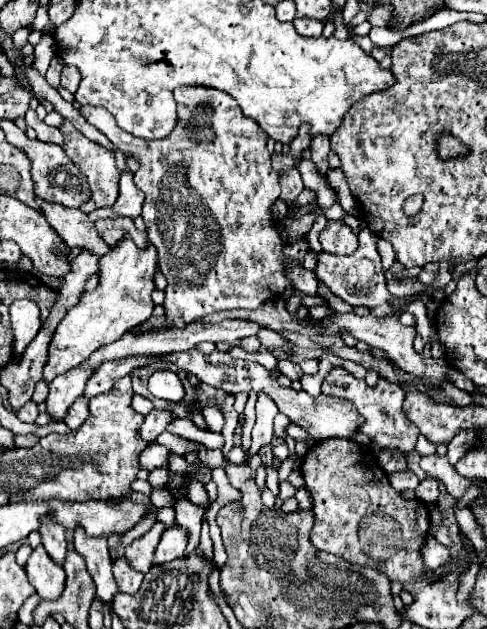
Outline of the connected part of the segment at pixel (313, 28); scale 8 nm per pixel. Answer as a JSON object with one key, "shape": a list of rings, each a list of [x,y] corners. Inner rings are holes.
{"shape":[[[296,17],[292,23],[294,23],[296,31],[304,37],[320,37],[322,35],[324,23],[318,21],[318,19],[304,19],[304,17],[300,19],[300,17]]]}

